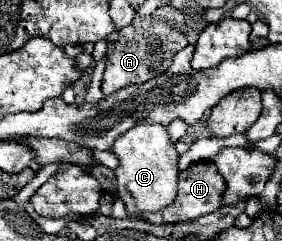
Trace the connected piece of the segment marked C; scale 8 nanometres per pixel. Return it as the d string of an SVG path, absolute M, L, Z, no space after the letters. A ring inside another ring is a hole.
M137 124L117 138L113 152L119 158L119 166L115 170L119 182L117 196L123 200L129 214L159 212L175 200L179 154L175 150L175 144L167 136L167 128L163 128L161 124Z

